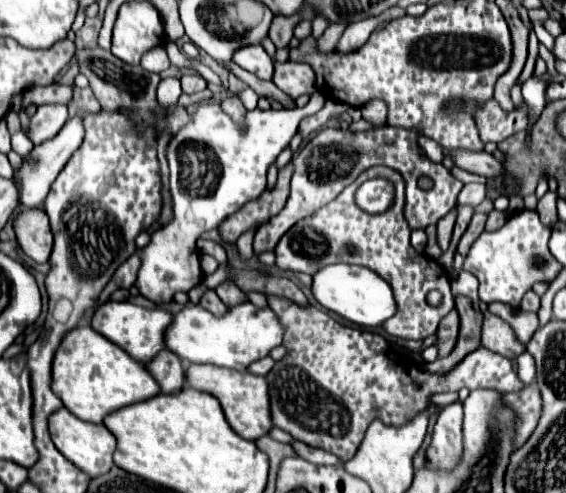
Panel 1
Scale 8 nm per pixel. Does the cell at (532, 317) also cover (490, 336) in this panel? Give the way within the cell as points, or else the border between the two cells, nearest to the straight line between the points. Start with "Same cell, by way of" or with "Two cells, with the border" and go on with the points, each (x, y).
Two cells, with the border (488, 311), (493, 312), (497, 317), (506, 321), (514, 329), (517, 339), (525, 345)

